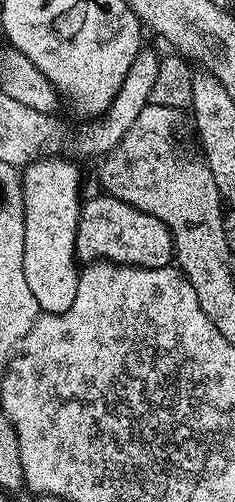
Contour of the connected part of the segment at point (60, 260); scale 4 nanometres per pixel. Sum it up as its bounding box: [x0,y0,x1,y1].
[21,158,81,316]

